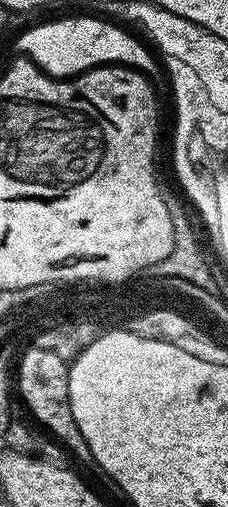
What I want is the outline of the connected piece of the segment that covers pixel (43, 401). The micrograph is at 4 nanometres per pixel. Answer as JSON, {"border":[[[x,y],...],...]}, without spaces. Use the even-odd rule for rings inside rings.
{"border":[[[34,345],[27,347],[28,350],[23,354],[21,360],[19,357],[16,366],[16,390],[20,394],[30,410],[31,414],[50,432],[50,433],[69,453],[74,452],[78,458],[87,459],[88,443],[82,437],[78,430],[77,422],[74,420],[73,410],[69,404],[69,365],[67,361],[58,356],[54,350],[38,348]]]}

